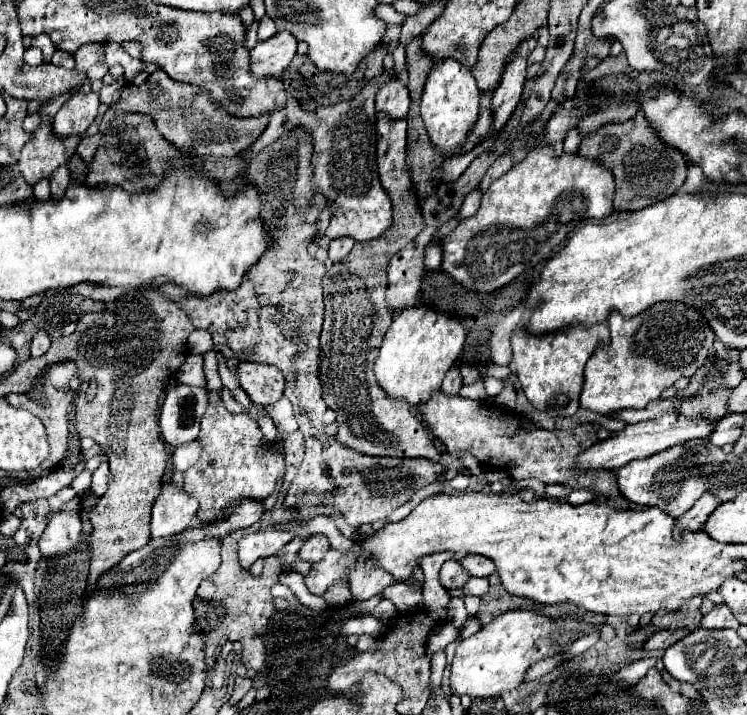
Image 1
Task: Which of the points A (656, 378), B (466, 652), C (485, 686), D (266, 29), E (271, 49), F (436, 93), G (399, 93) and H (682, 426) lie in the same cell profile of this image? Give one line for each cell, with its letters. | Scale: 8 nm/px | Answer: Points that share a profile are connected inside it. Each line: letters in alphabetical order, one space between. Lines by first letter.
A
B C
D
E
F
G
H

